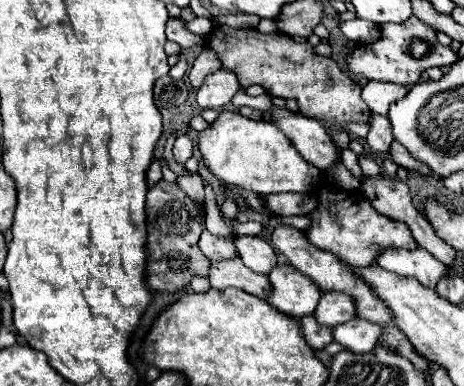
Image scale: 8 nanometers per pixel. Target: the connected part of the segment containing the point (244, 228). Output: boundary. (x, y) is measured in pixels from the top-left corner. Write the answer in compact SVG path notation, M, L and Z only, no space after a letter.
M254 221L246 223L238 223L235 228L237 236L251 235L260 236L263 233L264 227L262 224Z

